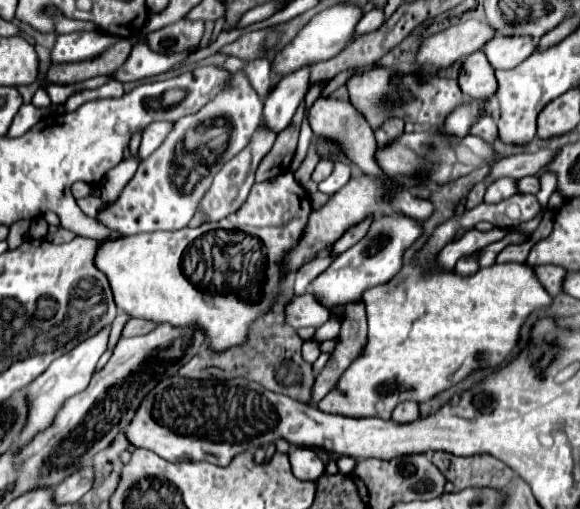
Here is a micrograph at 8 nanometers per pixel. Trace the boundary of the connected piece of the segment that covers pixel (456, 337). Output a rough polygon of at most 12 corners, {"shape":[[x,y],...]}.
{"shape":[[406,264],[318,406],[390,420],[500,364],[552,298],[526,264]]}

